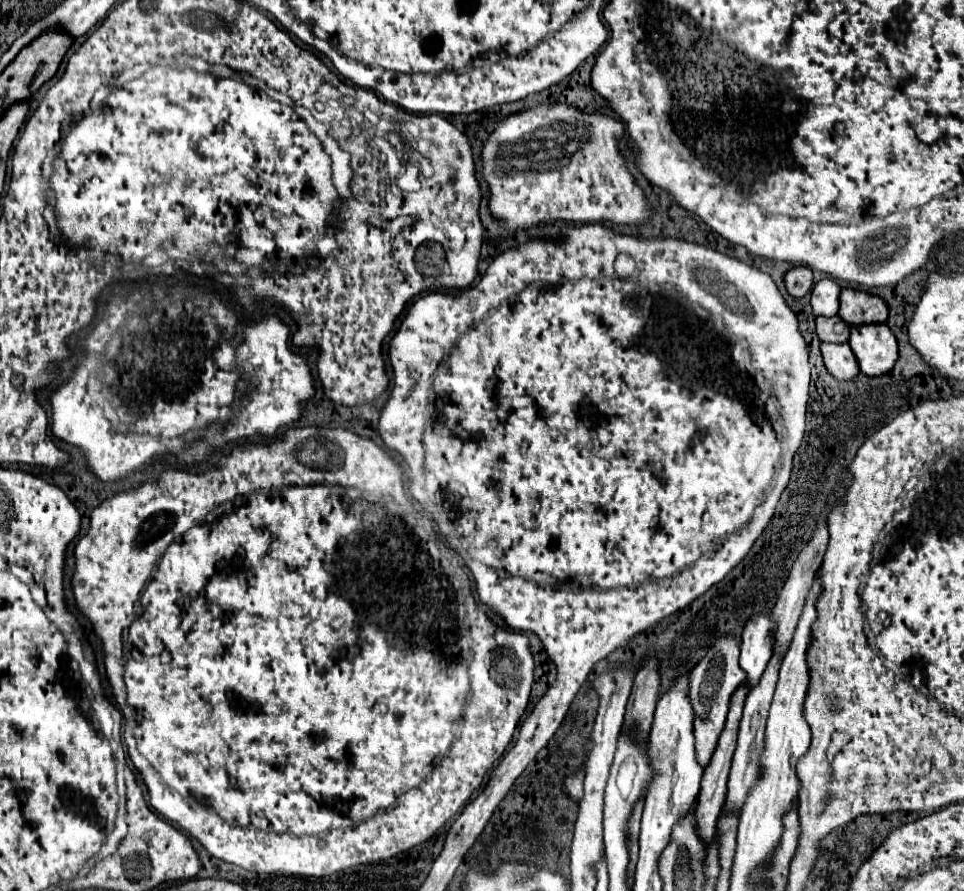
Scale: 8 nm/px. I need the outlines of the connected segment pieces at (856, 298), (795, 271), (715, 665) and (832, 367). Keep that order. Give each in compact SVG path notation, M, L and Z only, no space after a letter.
M843 289L839 303L839 317L849 325L885 323L889 315L889 307L881 297L857 289Z
M797 265L785 273L785 287L793 297L803 297L813 285L813 273L805 265Z
M733 633L721 635L707 651L707 655L699 661L699 665L691 671L691 701L695 703L695 749L697 761L703 767L707 765L717 747L717 739L729 711L729 697L745 681L745 671L739 667L739 653L739 639Z
M821 343L823 361L835 379L853 379L859 373L857 359L849 343Z

